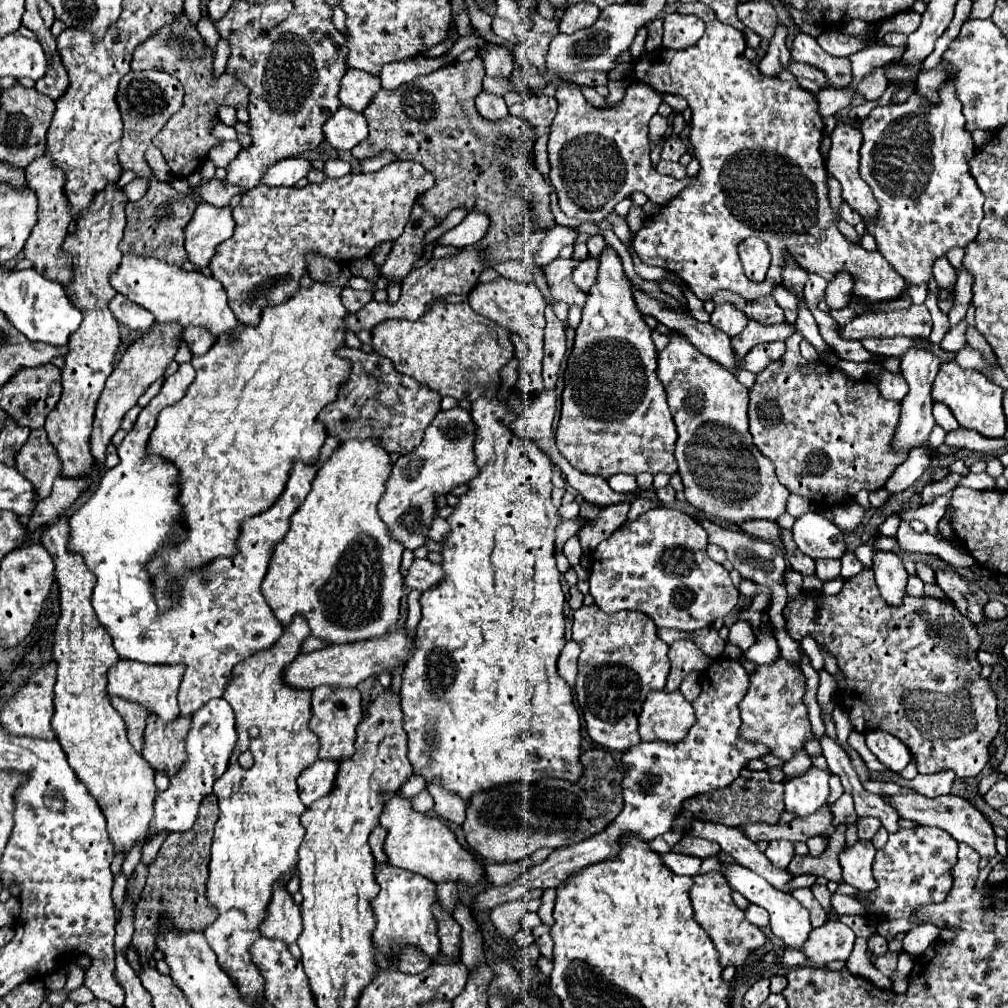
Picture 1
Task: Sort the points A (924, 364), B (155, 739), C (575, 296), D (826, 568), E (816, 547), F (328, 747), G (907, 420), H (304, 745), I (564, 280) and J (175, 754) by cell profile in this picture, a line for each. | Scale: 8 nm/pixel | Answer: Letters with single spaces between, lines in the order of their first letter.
A G
B J
C I
D
E
F
H

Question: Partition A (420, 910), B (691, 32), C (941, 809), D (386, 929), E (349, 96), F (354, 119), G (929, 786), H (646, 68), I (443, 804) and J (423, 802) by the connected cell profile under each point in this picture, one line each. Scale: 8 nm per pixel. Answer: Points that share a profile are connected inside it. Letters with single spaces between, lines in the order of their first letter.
A D
B
C
E
F
G
H
I
J

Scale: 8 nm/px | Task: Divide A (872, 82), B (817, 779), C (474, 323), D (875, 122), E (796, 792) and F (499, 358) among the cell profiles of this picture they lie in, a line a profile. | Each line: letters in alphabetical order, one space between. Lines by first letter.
A
B E
C F
D

